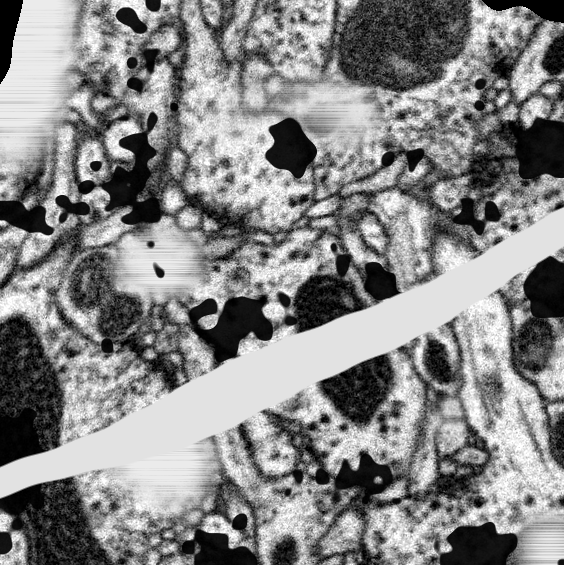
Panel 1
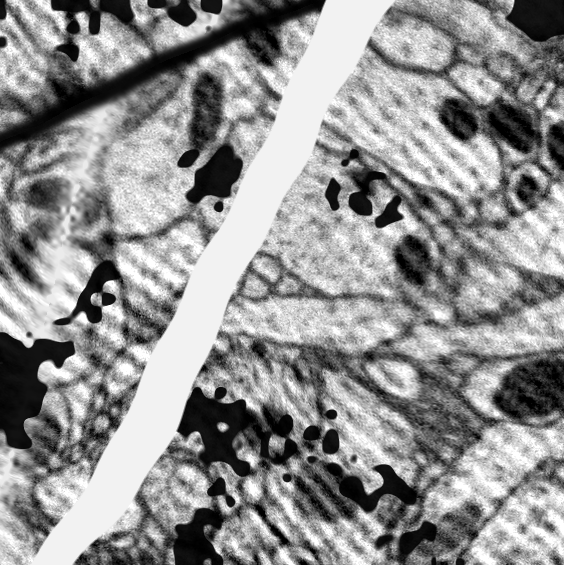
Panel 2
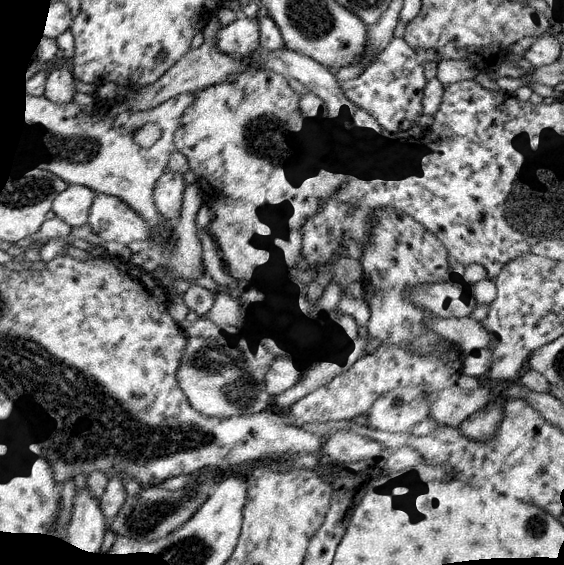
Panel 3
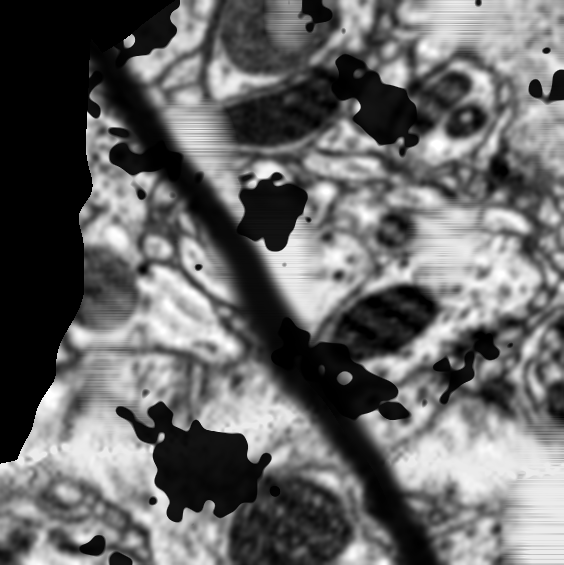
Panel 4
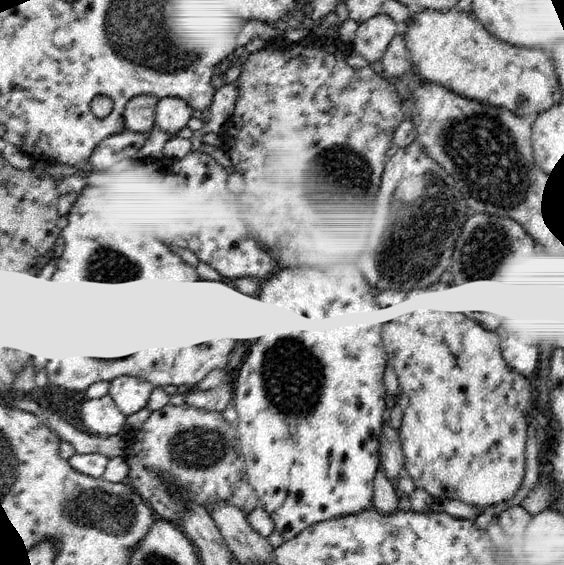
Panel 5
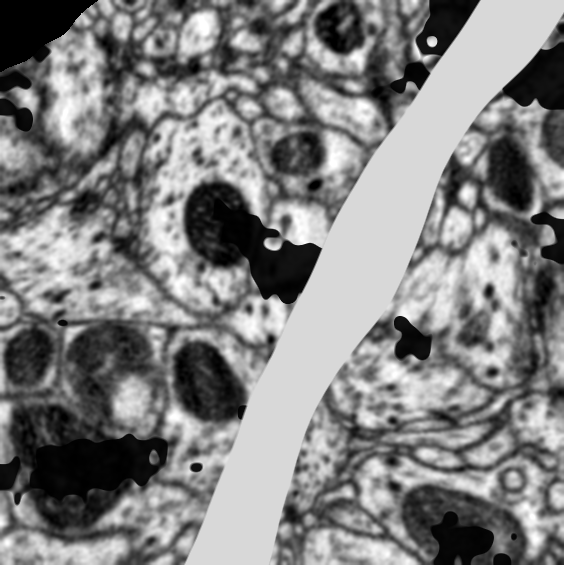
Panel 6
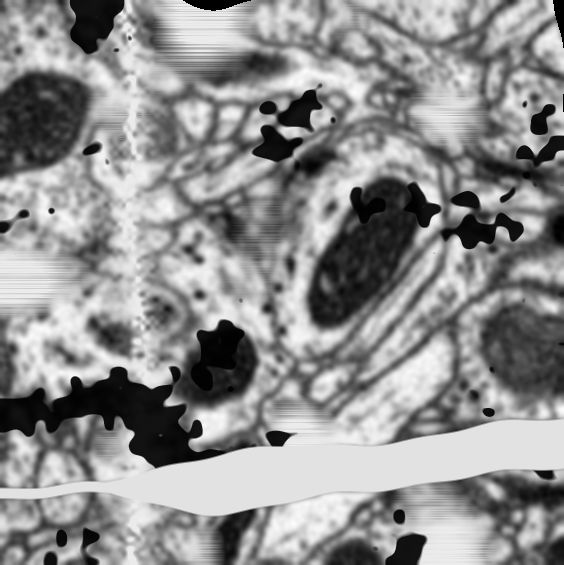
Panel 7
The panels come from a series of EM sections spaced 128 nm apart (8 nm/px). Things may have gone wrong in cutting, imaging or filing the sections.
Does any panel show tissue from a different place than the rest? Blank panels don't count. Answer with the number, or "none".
2

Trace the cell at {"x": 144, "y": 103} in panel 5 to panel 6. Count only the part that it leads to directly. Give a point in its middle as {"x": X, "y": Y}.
{"x": 500, "y": 444}

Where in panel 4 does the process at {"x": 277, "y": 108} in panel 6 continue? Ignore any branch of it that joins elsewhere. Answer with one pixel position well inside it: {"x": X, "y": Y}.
{"x": 427, "y": 199}

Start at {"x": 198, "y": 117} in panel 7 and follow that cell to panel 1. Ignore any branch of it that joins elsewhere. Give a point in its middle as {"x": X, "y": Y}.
{"x": 106, "y": 232}

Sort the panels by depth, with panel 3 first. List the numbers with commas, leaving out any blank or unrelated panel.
3, 1, 7, 4, 6, 5

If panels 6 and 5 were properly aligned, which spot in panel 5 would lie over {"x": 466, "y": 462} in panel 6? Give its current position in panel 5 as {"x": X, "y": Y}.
{"x": 143, "y": 105}

